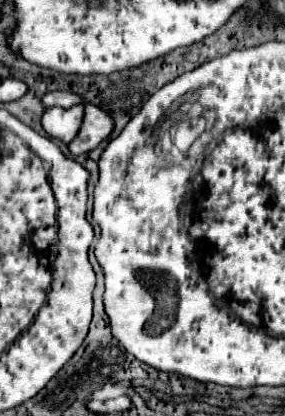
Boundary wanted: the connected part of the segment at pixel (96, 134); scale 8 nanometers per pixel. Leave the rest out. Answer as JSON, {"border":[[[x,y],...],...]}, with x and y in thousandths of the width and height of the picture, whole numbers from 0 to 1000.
{"border":[[[309,248],[295,272],[295,296],[267,334],[239,349],[253,373],[295,373],[323,358],[337,358],[386,320],[400,315],[400,286],[386,272],[351,262],[344,252]]]}

